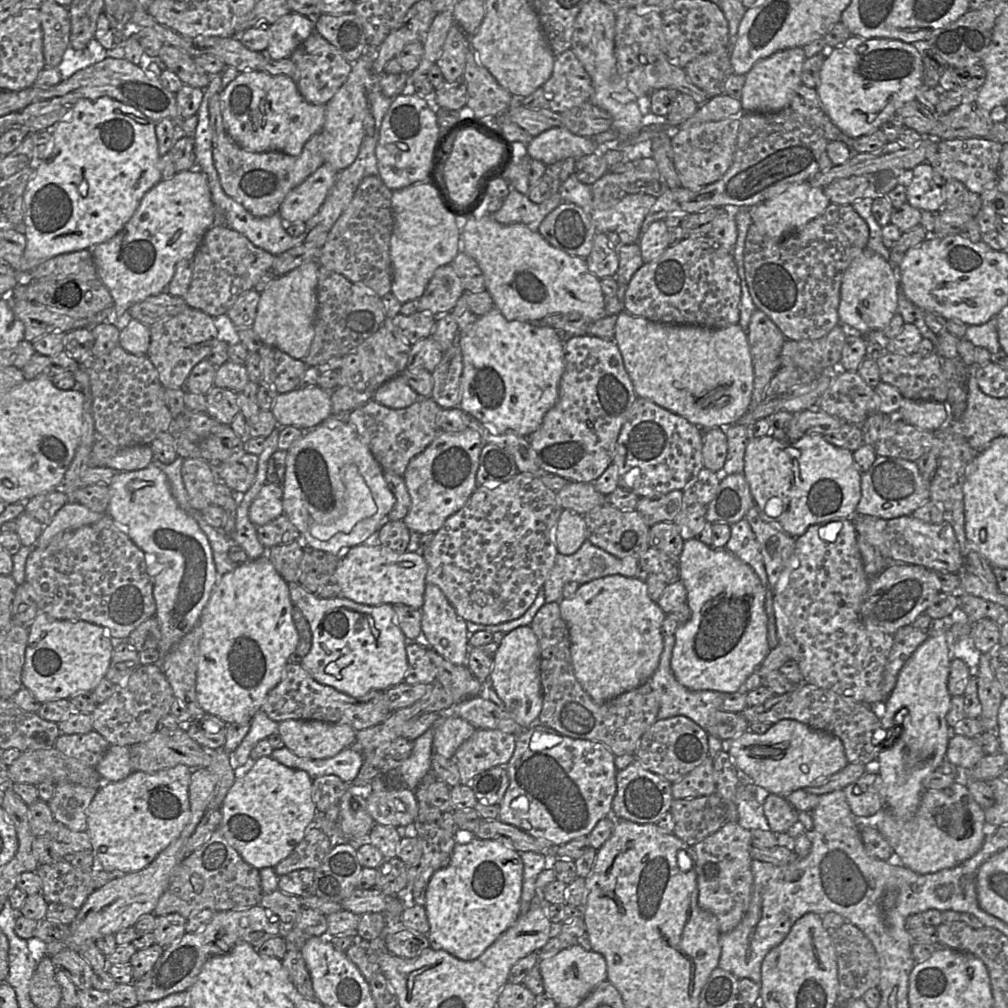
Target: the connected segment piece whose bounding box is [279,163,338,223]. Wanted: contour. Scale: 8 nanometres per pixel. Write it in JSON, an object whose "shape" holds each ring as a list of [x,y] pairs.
{"shape":[[[323,163],[300,185],[293,188],[279,208],[283,222],[306,222],[317,215],[327,194],[337,179],[338,172],[328,163]]]}

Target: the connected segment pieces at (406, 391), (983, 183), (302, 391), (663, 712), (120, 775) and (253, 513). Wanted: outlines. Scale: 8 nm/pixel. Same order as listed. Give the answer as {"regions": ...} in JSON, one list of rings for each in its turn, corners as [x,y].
{"regions":[[[[402,374],[385,382],[373,394],[376,402],[391,409],[407,408],[419,398]]],[[[957,138],[938,140],[936,152],[927,159],[929,163],[944,180],[956,179],[962,182],[969,192],[981,194],[983,191],[998,184],[998,170],[1003,145],[987,138]]],[[[316,386],[297,388],[287,393],[278,394],[271,412],[277,420],[278,426],[294,426],[303,431],[308,431],[332,416],[331,392]]],[[[674,635],[664,638],[664,647],[660,656],[659,665],[650,678],[650,683],[653,689],[659,694],[660,707],[657,714],[657,720],[682,715],[688,717],[705,731],[707,731],[710,716],[719,710],[722,711],[722,703],[726,695],[729,693],[722,693],[713,690],[694,691],[681,685],[676,680],[670,665],[674,645]]],[[[110,745],[95,769],[103,778],[103,782],[117,782],[125,779],[134,771],[131,765],[130,747]]],[[[266,482],[250,505],[250,521],[262,526],[283,515],[282,497],[282,486]]]]}

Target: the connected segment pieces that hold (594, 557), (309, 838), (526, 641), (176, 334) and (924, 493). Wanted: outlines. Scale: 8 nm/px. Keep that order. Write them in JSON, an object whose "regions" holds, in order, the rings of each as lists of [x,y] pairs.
{"regions":[[[[586,539],[580,549],[572,555],[557,553],[554,565],[543,584],[545,602],[558,602],[563,598],[563,588],[568,582],[577,582],[579,585],[609,575],[623,575],[626,577],[639,576],[639,560],[633,557],[618,558],[605,550],[595,546]]],[[[311,826],[290,855],[275,866],[275,871],[281,876],[299,869],[315,870],[334,844],[322,830]]],[[[520,626],[505,633],[493,657],[489,675],[492,687],[504,703],[505,711],[523,728],[537,723],[542,709],[542,687],[540,681],[540,648],[532,628]]],[[[188,306],[180,314],[150,326],[150,345],[146,356],[157,370],[164,388],[182,389],[193,367],[207,358],[218,341],[219,319]]],[[[877,456],[871,467],[861,475],[861,498],[856,514],[881,519],[912,515],[930,499],[930,481],[925,479],[915,461]]]]}

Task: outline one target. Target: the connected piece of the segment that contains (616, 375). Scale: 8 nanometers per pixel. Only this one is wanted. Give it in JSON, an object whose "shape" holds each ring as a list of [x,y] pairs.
{"shape":[[[594,335],[569,337],[564,343],[564,358],[565,370],[560,381],[557,401],[546,412],[539,428],[527,438],[537,454],[540,473],[556,474],[570,482],[593,483],[613,463],[620,430],[638,396],[614,340]]]}

